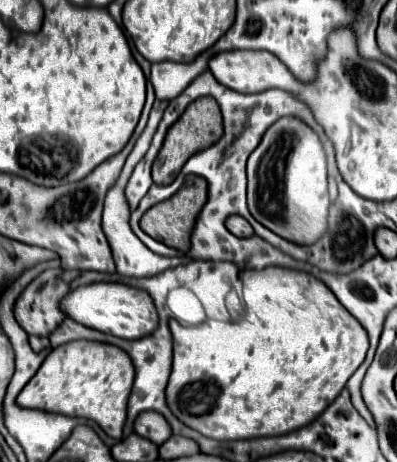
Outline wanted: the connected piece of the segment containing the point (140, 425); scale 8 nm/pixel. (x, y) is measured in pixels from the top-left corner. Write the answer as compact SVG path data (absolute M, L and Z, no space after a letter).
M146 411L134 421L134 433L150 439L154 445L162 445L170 437L170 425L156 411Z

